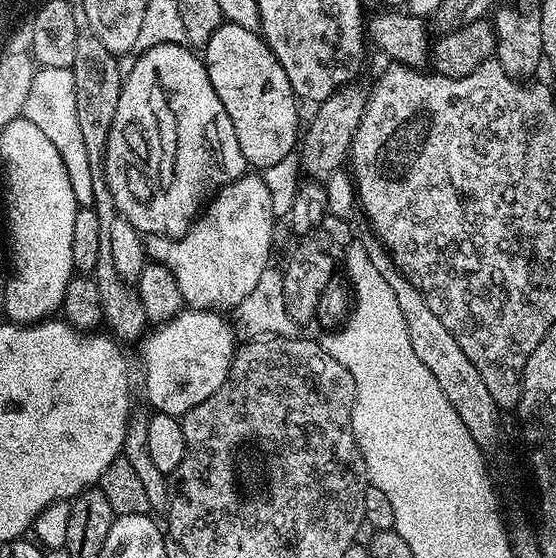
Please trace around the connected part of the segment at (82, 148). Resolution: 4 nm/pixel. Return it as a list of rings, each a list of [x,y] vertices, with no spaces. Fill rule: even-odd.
[[[40,67],[34,81],[30,85],[30,97],[26,97],[23,118],[34,121],[46,137],[54,144],[54,149],[62,157],[66,171],[70,177],[70,185],[74,188],[74,197],[80,207],[92,207],[94,204],[94,177],[90,171],[90,153],[86,149],[86,141],[82,133],[82,125],[78,121],[78,93],[72,68]]]

